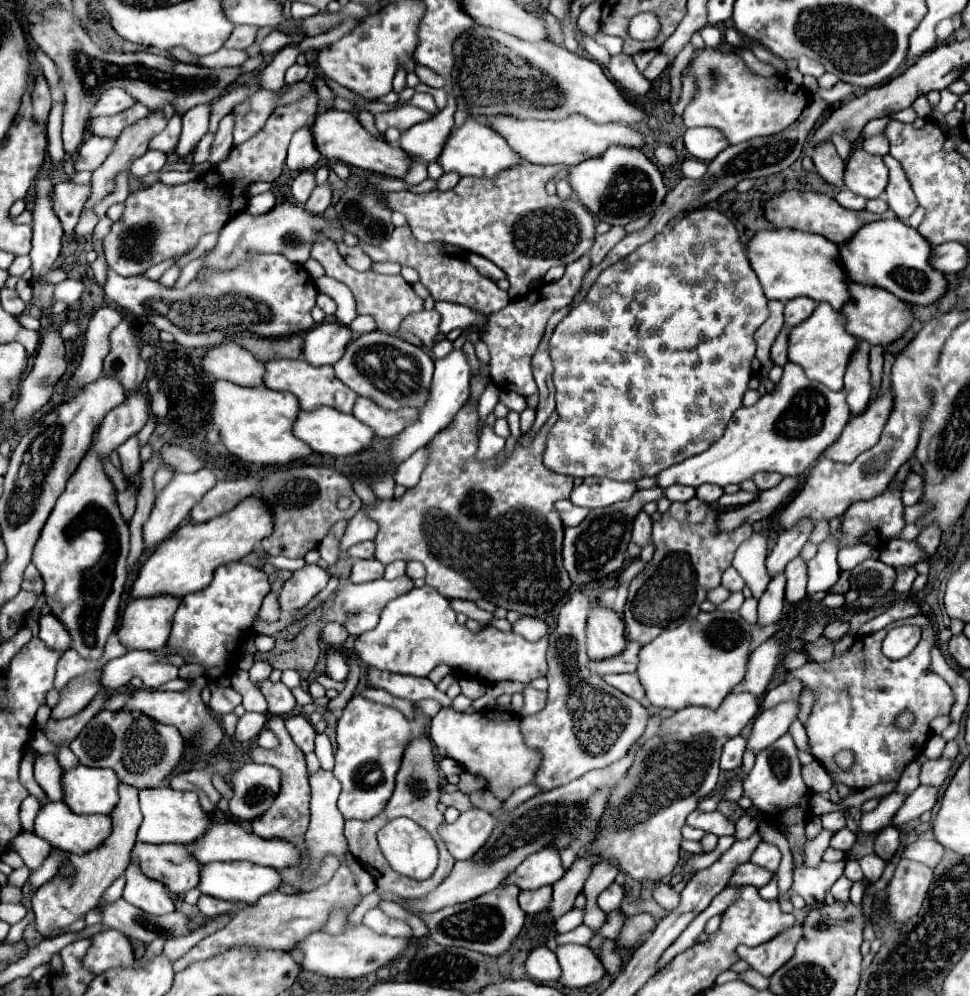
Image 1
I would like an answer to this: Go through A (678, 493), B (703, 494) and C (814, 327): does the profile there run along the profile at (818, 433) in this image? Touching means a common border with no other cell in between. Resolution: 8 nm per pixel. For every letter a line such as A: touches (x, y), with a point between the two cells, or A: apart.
A: touches (680, 484)
B: touches (710, 483)
C: touches (813, 380)

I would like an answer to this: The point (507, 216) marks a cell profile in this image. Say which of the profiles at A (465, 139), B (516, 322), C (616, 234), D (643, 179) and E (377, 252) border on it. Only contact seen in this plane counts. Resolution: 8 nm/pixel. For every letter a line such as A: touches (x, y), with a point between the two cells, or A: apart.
A: touches (488, 176)
B: touches (577, 258)
C: touches (592, 244)
D: touches (585, 207)
E: touches (418, 240)

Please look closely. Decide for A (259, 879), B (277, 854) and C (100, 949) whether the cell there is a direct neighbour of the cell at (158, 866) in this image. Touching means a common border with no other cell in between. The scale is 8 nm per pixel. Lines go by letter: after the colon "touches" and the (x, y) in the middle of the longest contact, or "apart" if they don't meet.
A: touches (198, 876)
B: touches (191, 856)
C: apart

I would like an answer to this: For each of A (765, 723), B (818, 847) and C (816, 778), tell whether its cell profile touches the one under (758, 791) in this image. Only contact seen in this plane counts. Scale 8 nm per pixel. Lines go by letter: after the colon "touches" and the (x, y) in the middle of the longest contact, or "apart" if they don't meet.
A: touches (772, 742)
B: touches (802, 852)
C: touches (804, 782)

